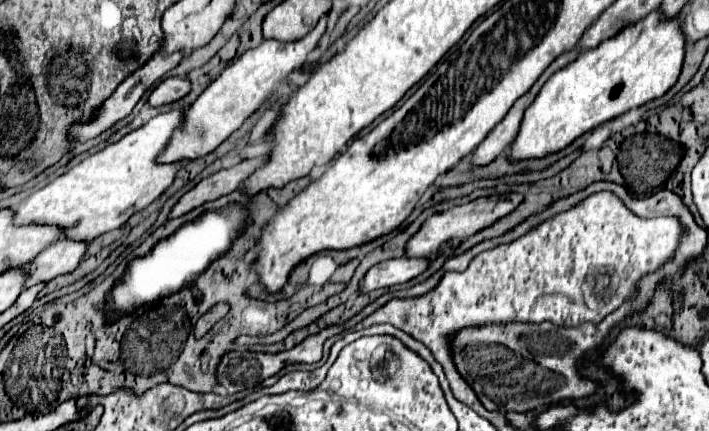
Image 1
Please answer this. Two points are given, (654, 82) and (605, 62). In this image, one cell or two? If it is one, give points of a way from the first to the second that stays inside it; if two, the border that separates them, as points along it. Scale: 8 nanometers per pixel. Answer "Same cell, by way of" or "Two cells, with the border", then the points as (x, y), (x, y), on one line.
Same cell, by way of (649, 73), (614, 67)

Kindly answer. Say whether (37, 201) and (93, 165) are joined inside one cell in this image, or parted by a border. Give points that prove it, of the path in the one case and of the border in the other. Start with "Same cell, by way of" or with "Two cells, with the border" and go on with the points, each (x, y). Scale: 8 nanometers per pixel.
Same cell, by way of (72, 192)

